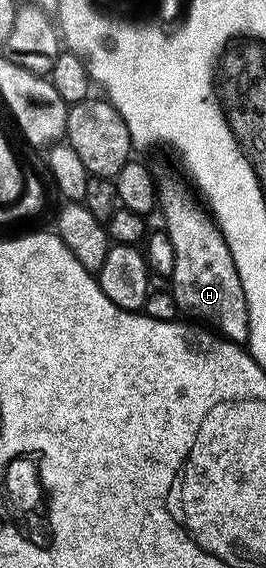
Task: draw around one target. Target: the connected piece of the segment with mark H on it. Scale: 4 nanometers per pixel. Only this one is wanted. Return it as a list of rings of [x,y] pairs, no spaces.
[[[164,187],[161,192],[161,212],[163,208],[163,220],[167,223],[164,224],[165,230],[175,251],[169,291],[173,294],[180,313],[188,312],[193,319],[199,320],[195,322],[202,322],[224,340],[246,345],[249,310],[233,254],[210,211],[196,200],[183,188]]]

